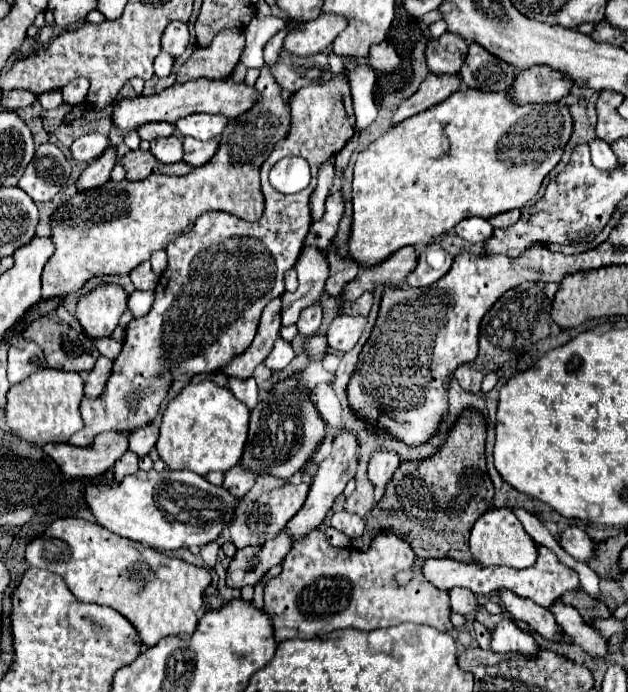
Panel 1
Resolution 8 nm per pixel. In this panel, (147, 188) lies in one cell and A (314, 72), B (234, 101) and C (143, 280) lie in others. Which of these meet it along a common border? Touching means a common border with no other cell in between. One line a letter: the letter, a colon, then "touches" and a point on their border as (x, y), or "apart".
A: touches (272, 78)
B: touches (251, 105)
C: touches (137, 265)

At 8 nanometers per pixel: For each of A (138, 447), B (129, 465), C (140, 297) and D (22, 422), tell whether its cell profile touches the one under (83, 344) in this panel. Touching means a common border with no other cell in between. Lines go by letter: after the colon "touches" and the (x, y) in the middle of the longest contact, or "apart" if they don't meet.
A: apart
B: apart
C: apart
D: touches (63, 370)

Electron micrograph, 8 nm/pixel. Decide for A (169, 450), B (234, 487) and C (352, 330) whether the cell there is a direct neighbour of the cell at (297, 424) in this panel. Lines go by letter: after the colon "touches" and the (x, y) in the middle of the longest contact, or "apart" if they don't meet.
A: touches (246, 437)
B: touches (246, 471)
C: touches (326, 341)

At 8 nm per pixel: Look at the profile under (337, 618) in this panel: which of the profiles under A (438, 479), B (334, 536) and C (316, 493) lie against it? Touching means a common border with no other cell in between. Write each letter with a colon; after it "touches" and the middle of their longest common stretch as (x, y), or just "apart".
A: touches (403, 540)
B: touches (333, 544)
C: touches (305, 533)

